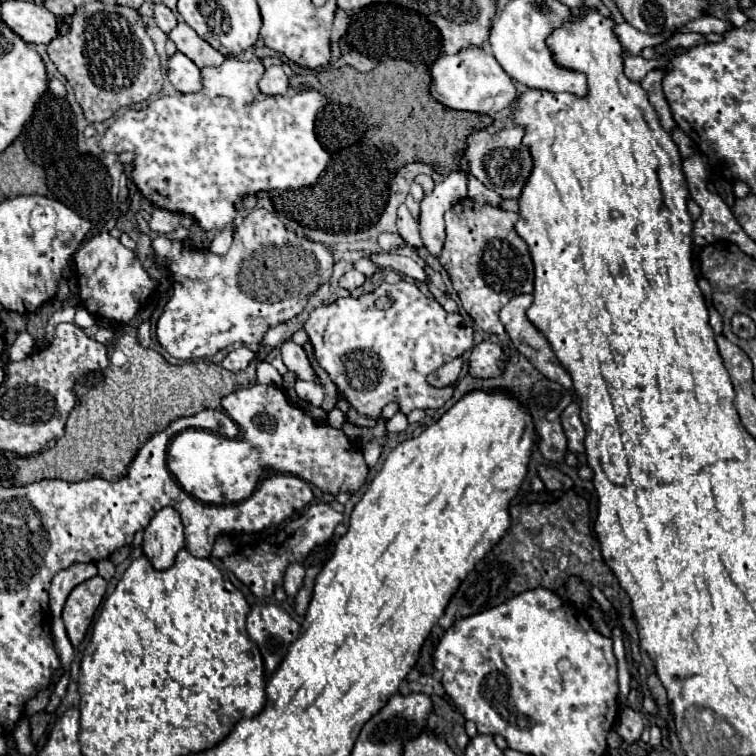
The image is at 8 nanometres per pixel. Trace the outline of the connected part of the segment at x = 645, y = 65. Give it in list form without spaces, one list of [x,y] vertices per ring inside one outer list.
[[[623,49],[623,67],[625,67],[623,73],[625,73],[631,81],[639,83],[651,69],[657,67],[666,69],[669,67],[669,59],[663,57],[663,59],[651,59],[651,61],[647,61],[647,59],[643,59],[641,55],[631,55],[627,49]]]

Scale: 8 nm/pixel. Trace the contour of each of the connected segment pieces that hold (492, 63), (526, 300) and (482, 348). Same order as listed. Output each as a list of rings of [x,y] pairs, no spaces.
[[[467,47],[455,55],[443,55],[431,67],[431,95],[449,109],[489,113],[509,107],[517,99],[513,79],[503,71],[497,59],[481,47]]]
[[[517,295],[501,309],[501,323],[519,353],[523,353],[547,379],[561,383],[573,395],[571,375],[557,361],[547,337],[527,319],[525,311],[533,303],[533,295]]]
[[[483,341],[471,349],[469,373],[475,377],[495,377],[505,367],[505,355],[497,343]]]

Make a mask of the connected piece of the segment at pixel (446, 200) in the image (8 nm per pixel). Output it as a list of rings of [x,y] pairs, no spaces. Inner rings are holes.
[[[461,161],[461,169],[449,173],[447,179],[437,183],[433,193],[421,201],[421,217],[419,217],[421,239],[423,239],[425,249],[433,257],[439,257],[439,253],[443,249],[443,239],[445,239],[443,215],[445,215],[445,211],[459,199],[467,197],[467,177],[469,177],[467,161]]]

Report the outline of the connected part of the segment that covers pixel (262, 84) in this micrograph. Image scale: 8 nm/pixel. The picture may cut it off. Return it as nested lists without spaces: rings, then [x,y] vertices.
[[[279,65],[267,67],[265,75],[259,81],[259,91],[263,95],[285,95],[287,89],[289,89],[289,83],[283,69]]]

